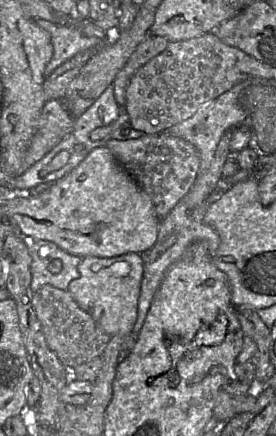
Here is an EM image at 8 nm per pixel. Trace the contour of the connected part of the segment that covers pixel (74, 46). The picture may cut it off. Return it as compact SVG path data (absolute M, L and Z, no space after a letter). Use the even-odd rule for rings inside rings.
M44 19L35 21L50 33L53 44L53 57L45 69L46 78L76 54L86 50L97 50L107 41L96 37L87 37L71 26L58 25Z

